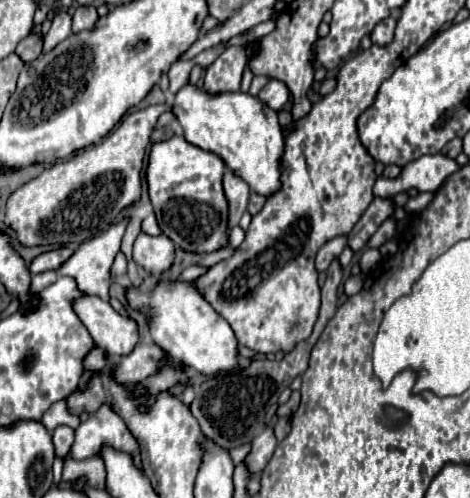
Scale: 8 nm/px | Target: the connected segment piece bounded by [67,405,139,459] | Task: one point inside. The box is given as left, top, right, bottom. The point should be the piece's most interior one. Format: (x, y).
(104, 427)

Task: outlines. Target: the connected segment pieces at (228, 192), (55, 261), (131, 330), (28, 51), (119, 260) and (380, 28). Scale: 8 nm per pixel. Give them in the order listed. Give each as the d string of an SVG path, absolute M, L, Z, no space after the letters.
M229 169L225 171L223 175L223 191L225 191L225 197L227 197L227 203L229 203L229 229L233 229L235 225L239 225L239 219L241 215L245 213L247 209L247 201L249 201L249 185L235 177Z
M61 247L57 251L49 251L39 255L33 263L31 263L31 275L39 275L43 271L57 271L59 265L63 265L63 261L67 261L71 257L73 249L71 247Z
M85 295L73 305L93 341L109 355L129 355L139 341L137 321L119 315L107 301Z
M31 33L31 35L27 35L27 37L17 45L15 53L17 53L25 63L29 63L29 61L33 61L33 59L37 59L37 57L41 55L41 47L43 47L43 37Z
M119 251L115 261L113 261L113 267L111 267L111 275L113 277L123 277L127 273L127 257Z
M395 17L383 19L383 21L373 29L371 41L373 41L375 45L389 45L389 43L393 41L393 37L395 37L395 23L397 23Z

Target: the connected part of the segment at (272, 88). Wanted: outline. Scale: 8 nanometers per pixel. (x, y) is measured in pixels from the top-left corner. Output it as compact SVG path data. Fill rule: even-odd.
M271 79L271 81L259 91L257 97L259 97L259 101L263 101L267 107L279 111L279 109L287 103L287 99L289 99L289 91L287 91L287 87L285 87L281 81Z

